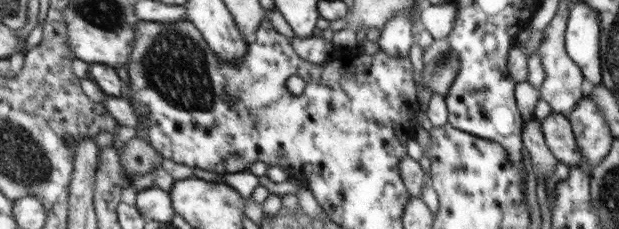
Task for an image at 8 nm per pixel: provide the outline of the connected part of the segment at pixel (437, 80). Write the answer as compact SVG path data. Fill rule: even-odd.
M435 38L430 47L423 52L424 88L431 88L431 92L445 96L454 78L459 72L459 55L449 44L449 38Z

